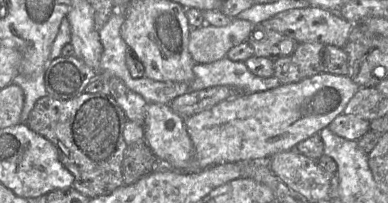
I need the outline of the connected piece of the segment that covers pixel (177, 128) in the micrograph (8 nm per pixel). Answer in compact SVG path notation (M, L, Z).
M146 104L146 114L142 126L145 143L160 161L168 162L175 171L196 173L202 170L196 163L194 146L187 133L184 119L175 114L169 104Z

